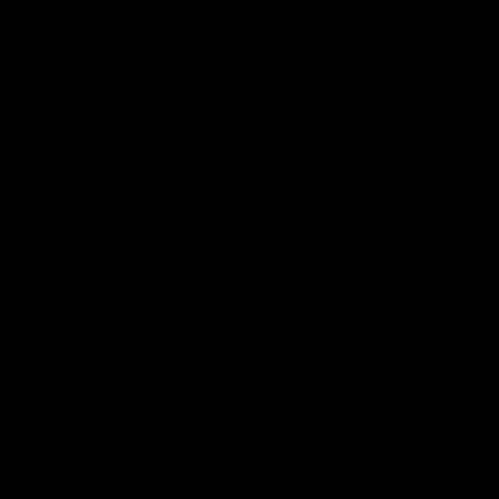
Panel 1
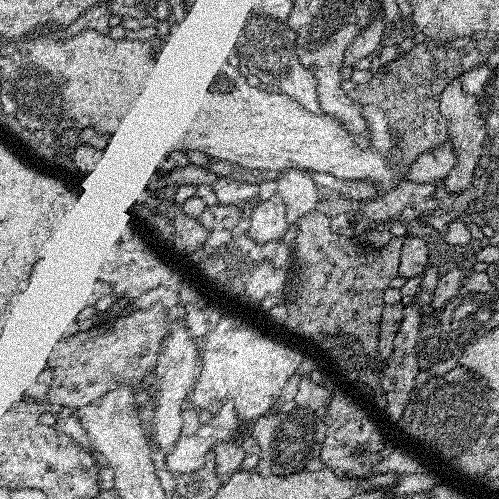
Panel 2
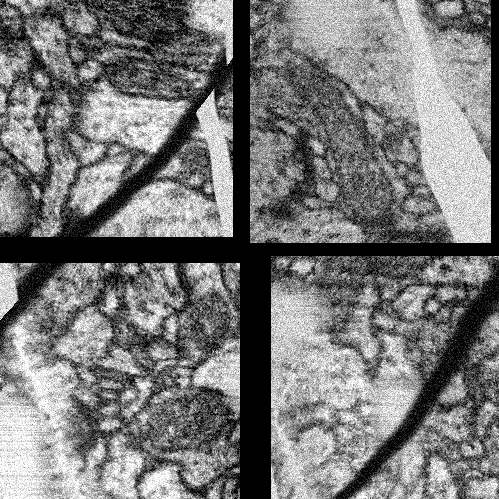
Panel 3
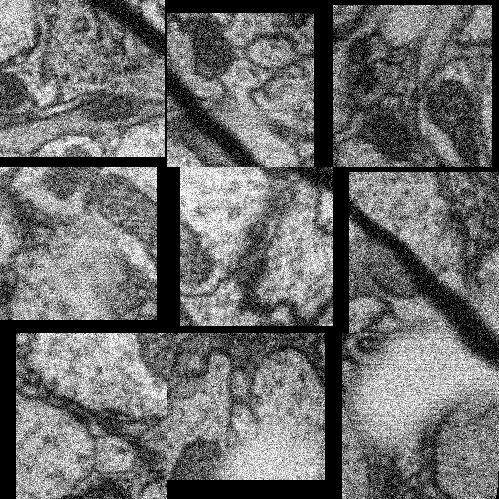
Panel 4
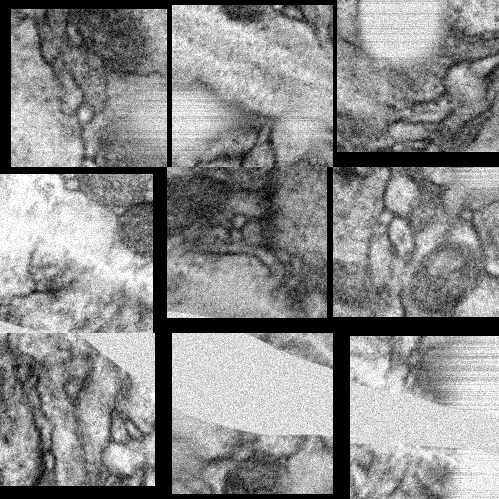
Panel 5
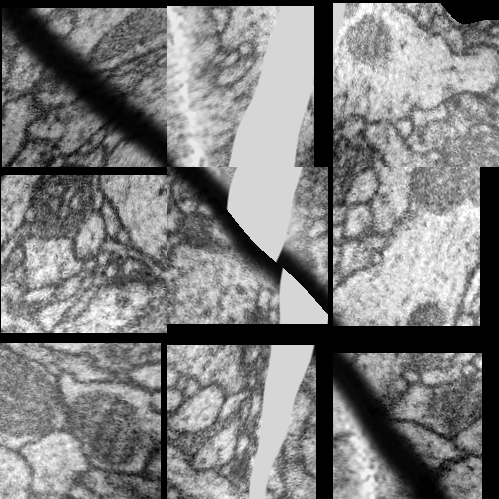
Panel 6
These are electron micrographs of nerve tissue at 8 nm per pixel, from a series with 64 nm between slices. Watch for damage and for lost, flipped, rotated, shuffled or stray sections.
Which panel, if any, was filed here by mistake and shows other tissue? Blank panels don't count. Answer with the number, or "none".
4

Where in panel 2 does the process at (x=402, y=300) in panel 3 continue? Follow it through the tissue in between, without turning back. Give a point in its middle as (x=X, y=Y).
(x=362, y=47)

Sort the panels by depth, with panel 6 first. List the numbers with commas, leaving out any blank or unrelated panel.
6, 5, 2, 3

